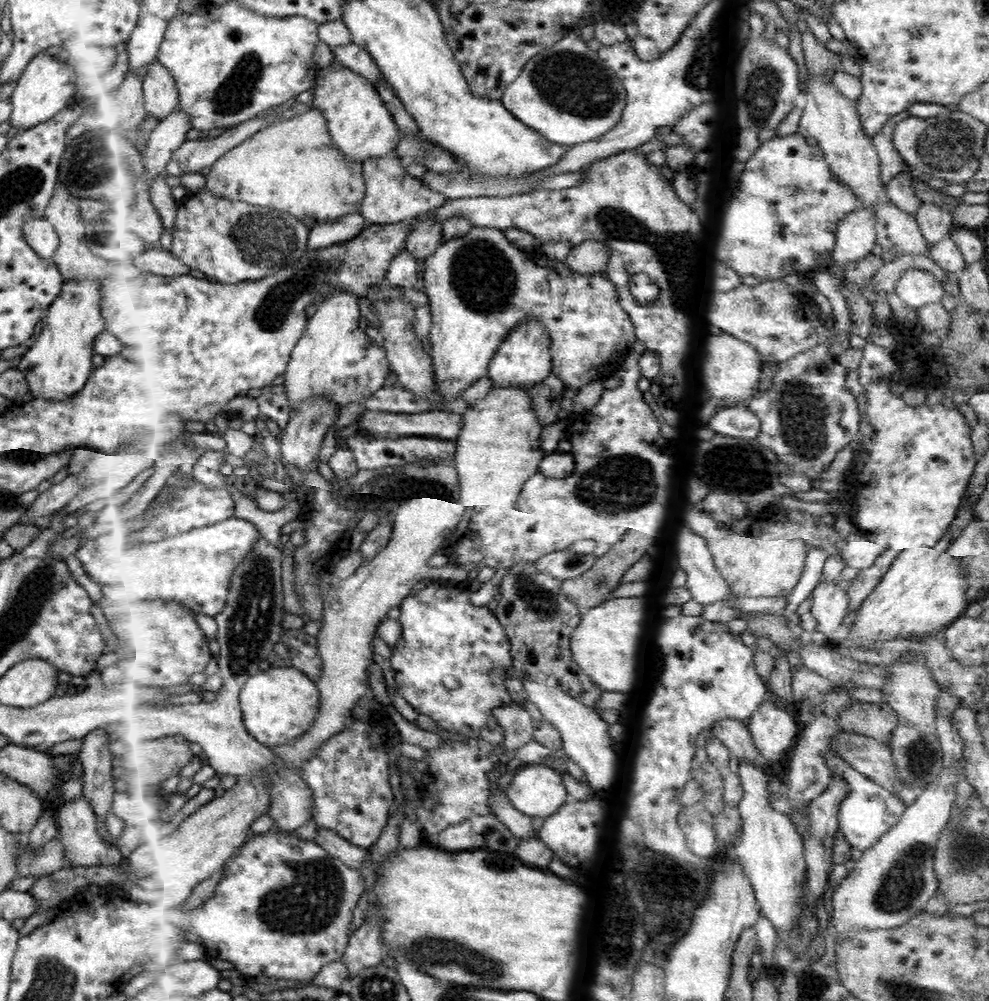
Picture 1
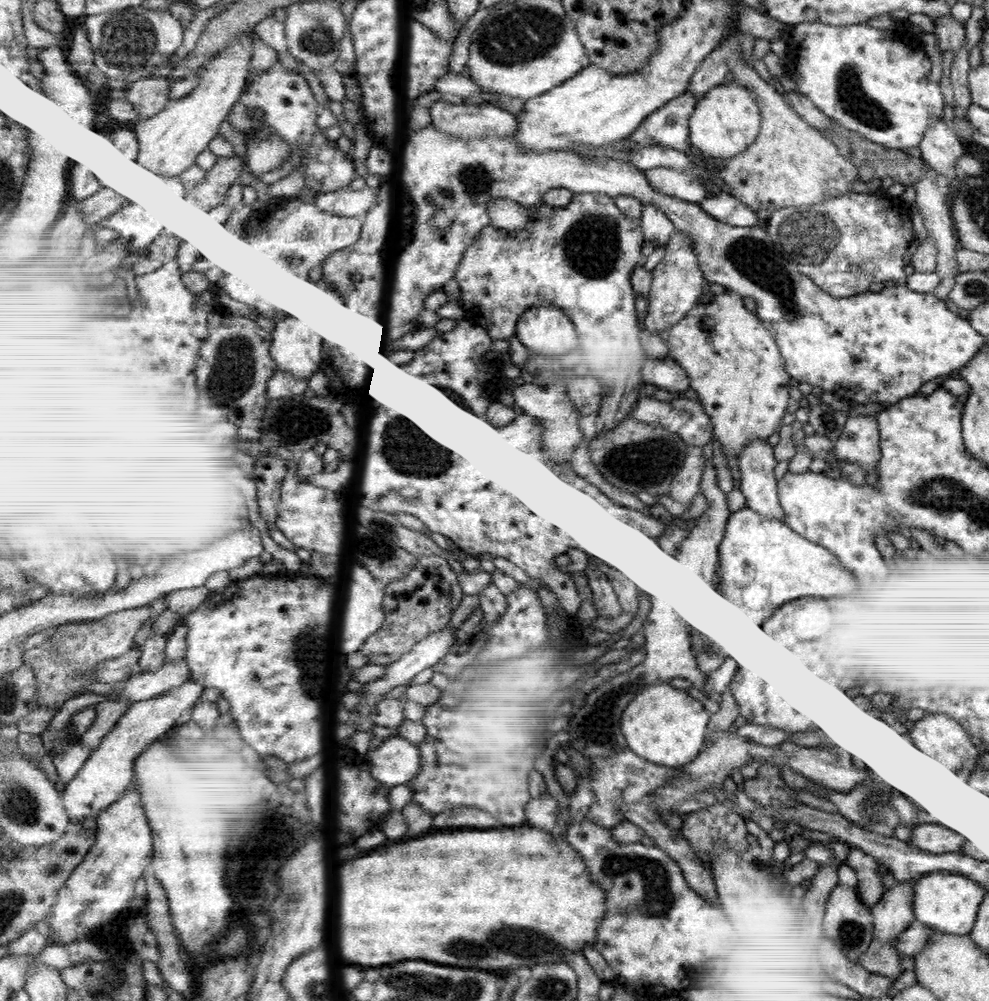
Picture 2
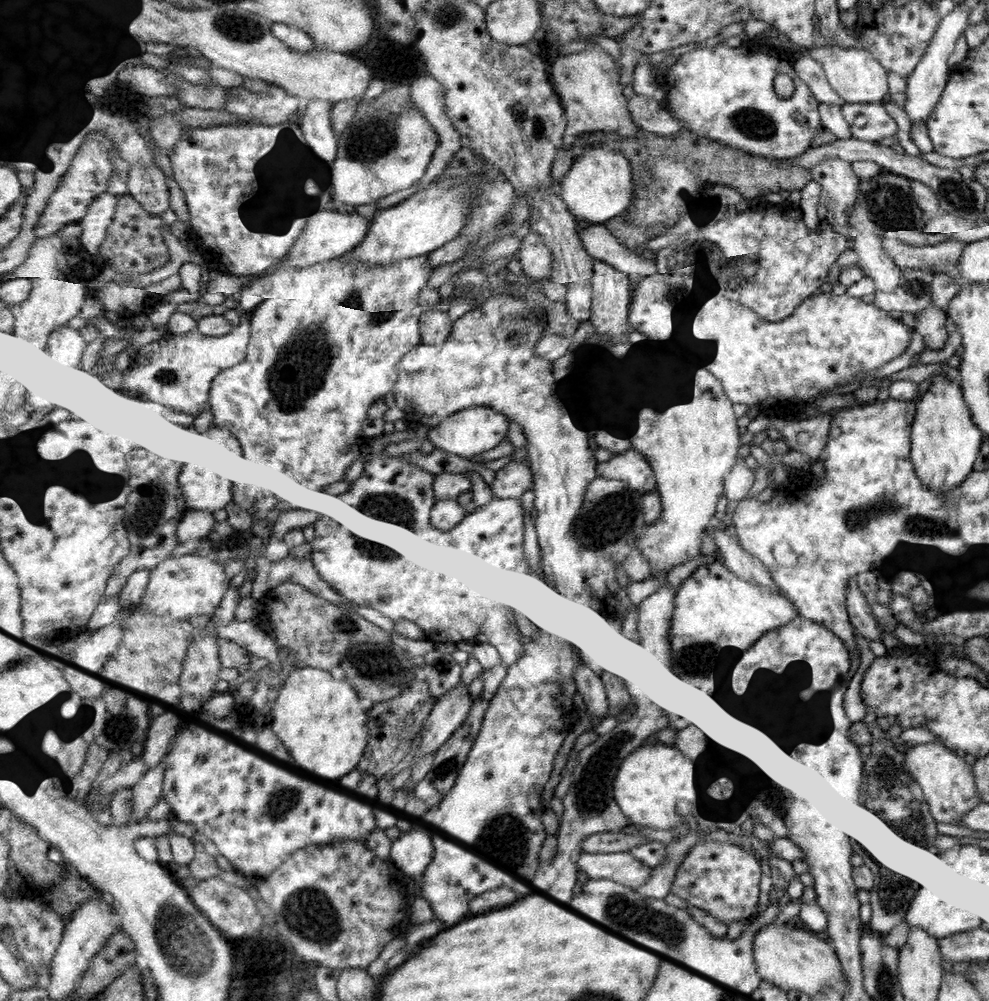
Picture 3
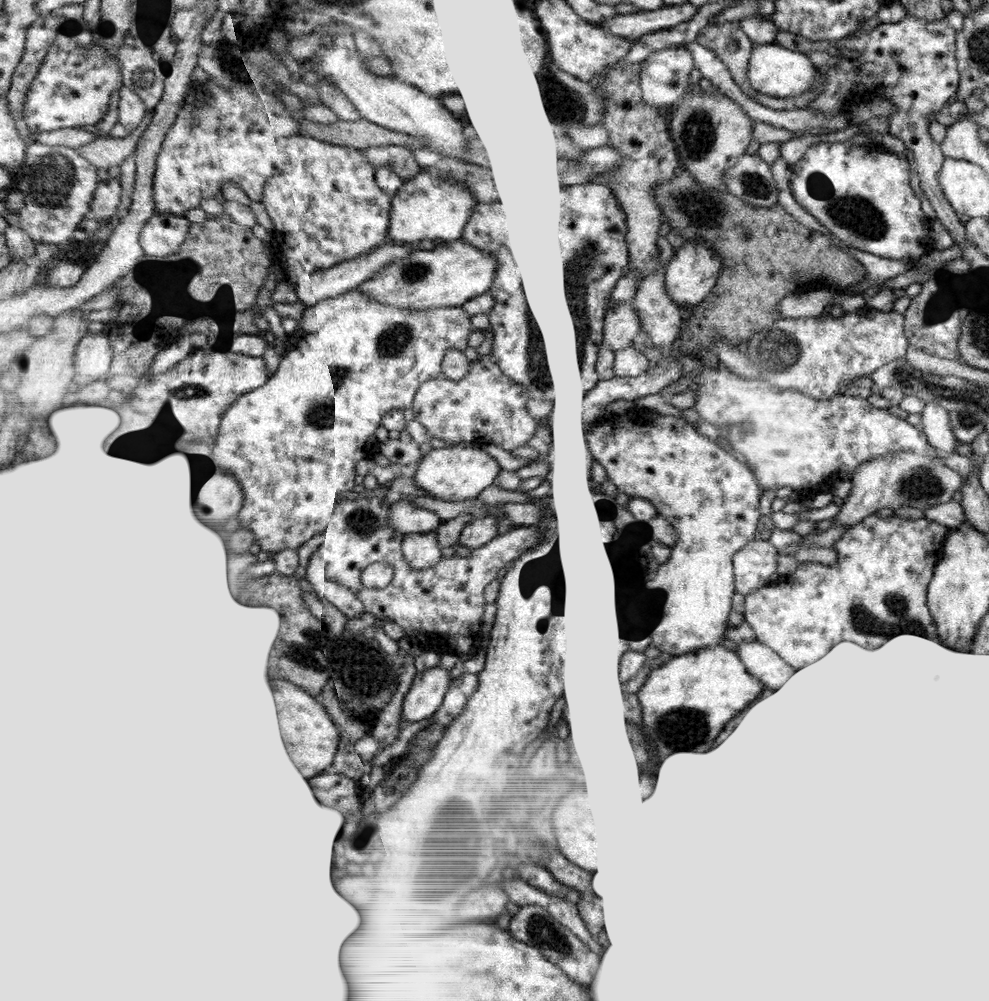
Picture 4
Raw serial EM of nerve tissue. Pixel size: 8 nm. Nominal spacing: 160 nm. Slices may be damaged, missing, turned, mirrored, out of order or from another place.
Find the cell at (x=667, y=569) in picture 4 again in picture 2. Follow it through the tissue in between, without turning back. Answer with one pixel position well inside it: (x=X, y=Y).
(x=735, y=366)

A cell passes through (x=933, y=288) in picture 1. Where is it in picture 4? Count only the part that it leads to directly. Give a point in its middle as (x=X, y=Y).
(x=95, y=355)

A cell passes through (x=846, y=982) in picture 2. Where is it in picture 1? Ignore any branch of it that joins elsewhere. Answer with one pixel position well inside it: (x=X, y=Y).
(x=12, y=904)

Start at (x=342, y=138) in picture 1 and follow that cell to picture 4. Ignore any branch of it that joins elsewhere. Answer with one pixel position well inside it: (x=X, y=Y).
(x=692, y=272)

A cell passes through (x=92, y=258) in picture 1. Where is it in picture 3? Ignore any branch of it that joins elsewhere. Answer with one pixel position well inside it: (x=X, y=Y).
(x=930, y=323)

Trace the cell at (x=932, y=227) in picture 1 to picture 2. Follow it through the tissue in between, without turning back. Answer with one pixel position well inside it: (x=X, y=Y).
(x=150, y=96)

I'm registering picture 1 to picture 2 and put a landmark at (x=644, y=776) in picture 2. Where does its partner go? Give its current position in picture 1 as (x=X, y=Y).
(x=303, y=766)

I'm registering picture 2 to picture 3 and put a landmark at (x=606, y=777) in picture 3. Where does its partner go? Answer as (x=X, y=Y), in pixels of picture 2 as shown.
(x=611, y=710)

